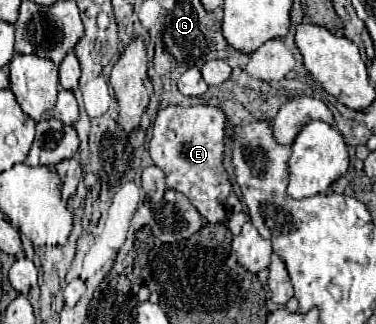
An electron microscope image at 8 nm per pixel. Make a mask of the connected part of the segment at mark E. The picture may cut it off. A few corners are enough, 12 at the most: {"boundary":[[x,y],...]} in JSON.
{"boundary":[[158,112],[150,156],[208,222],[226,218],[226,116]]}

